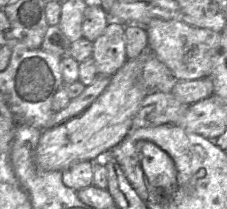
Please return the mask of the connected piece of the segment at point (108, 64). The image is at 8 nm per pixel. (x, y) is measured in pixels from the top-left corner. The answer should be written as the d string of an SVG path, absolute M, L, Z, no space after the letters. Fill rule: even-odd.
M111 20L104 32L92 42L92 58L99 76L113 76L127 61L124 27Z

